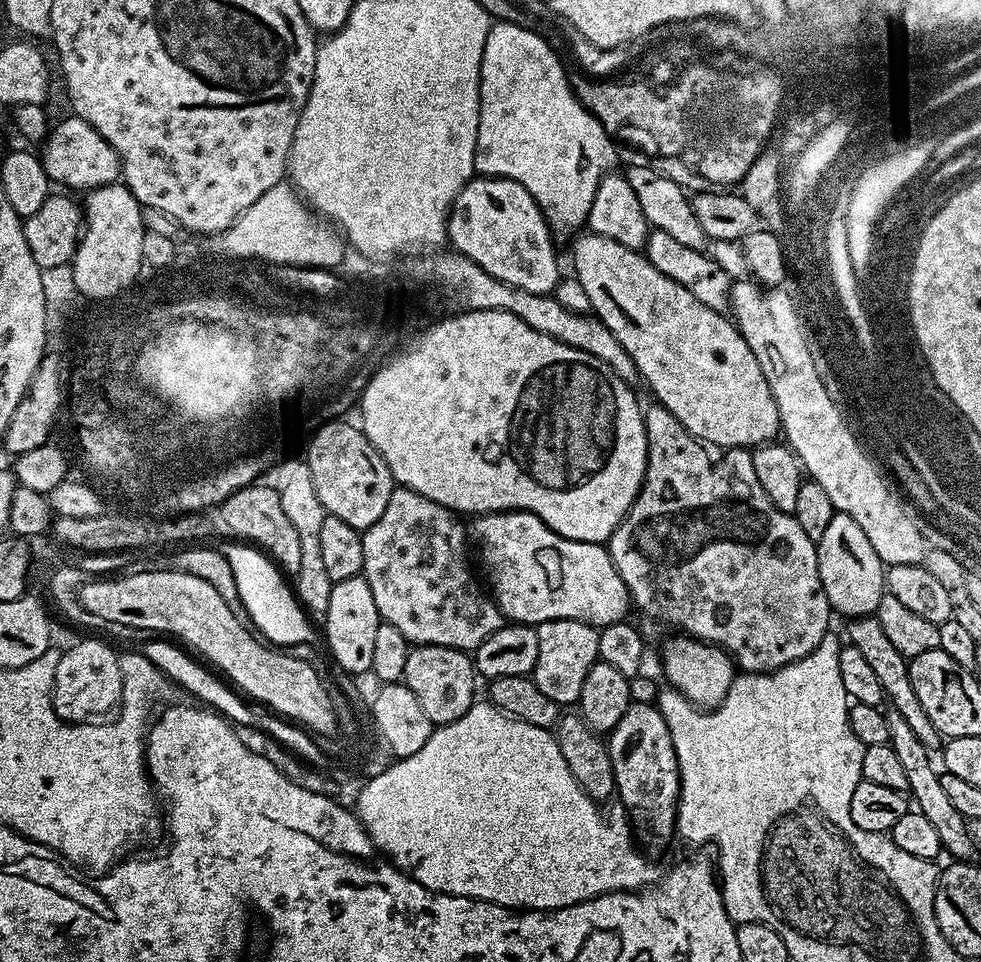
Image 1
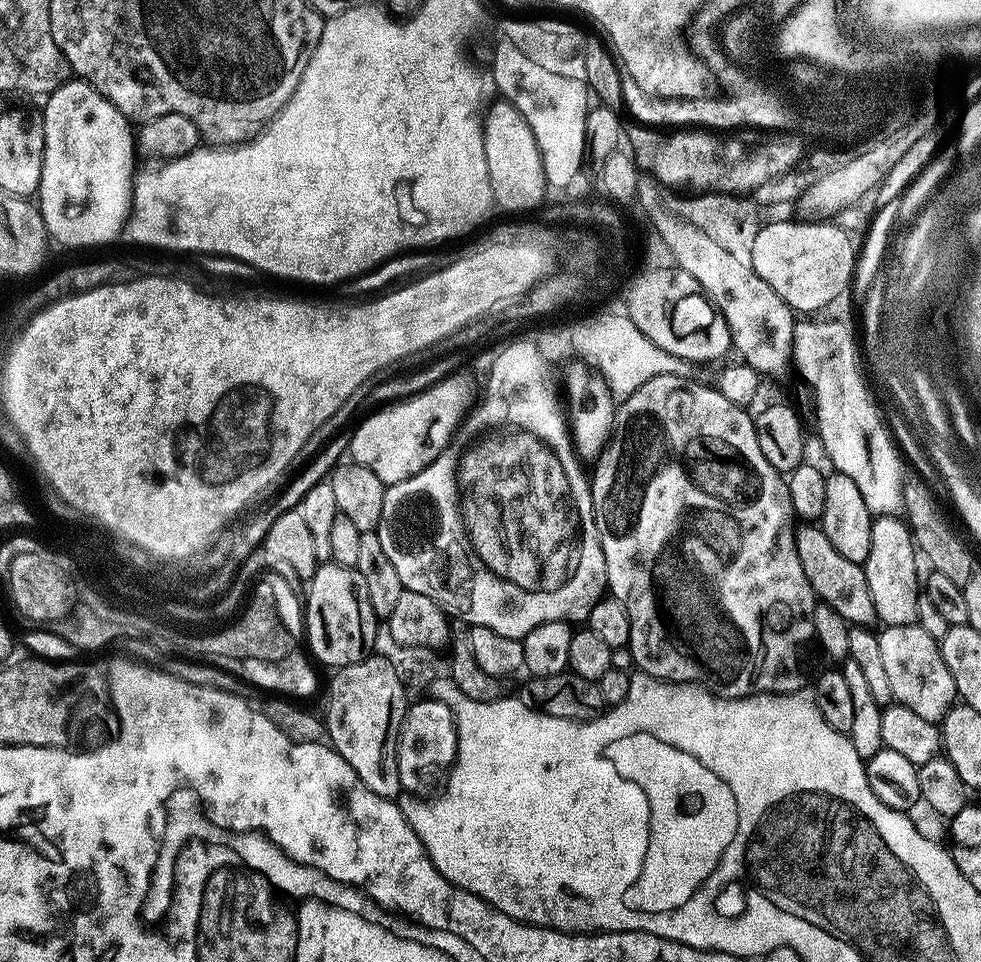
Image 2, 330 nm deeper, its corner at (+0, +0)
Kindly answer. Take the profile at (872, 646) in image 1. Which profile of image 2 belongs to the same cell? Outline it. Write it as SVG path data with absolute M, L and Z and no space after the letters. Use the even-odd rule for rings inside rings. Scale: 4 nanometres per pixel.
M804 522L795 529L795 533L798 562L802 562L802 570L817 597L822 598L823 603L834 610L838 610L838 614L842 614L842 618L849 623L858 626L872 626L872 623L877 623L876 607L863 567L850 562L850 558L842 558L842 554L834 548L834 542L826 538L823 527Z

